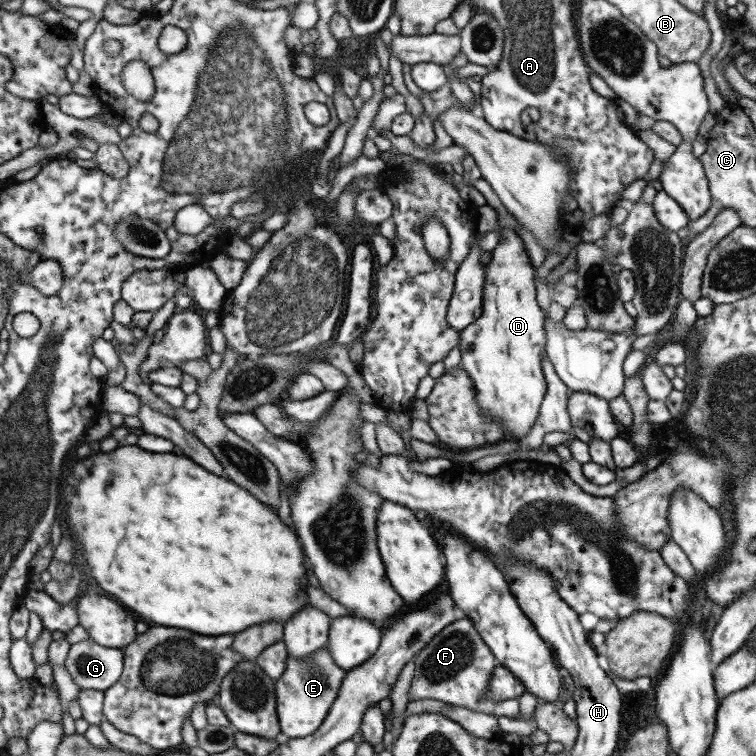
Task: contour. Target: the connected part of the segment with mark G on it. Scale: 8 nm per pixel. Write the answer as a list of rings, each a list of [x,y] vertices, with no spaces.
[[[88,638],[87,640],[70,644],[63,667],[79,688],[104,691],[115,684],[119,675],[121,675],[123,670],[123,652],[119,648],[101,646]]]

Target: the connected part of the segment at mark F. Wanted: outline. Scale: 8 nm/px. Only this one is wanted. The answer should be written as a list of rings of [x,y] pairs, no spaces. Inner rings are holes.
[[[467,618],[453,621],[443,627],[413,659],[414,674],[407,689],[409,701],[433,699],[472,711],[483,711],[495,717],[515,718],[519,715],[516,699],[501,700],[501,702],[483,700],[487,693],[489,677],[497,662]]]

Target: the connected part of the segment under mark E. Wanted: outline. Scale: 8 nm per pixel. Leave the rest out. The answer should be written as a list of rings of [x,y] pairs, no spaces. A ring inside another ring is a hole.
[[[327,648],[315,650],[309,658],[293,658],[287,654],[285,670],[274,680],[274,700],[280,737],[303,738],[307,734],[313,734],[326,717],[344,676],[345,670],[341,670],[331,660]]]

